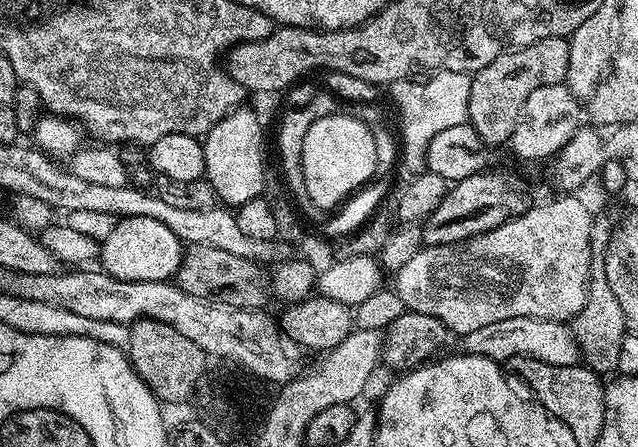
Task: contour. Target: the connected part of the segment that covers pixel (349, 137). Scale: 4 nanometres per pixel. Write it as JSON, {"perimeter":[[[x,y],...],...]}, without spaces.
{"perimeter":[[[354,113],[326,114],[306,133],[301,160],[305,192],[309,192],[309,200],[313,200],[316,211],[331,210],[338,202],[345,201],[358,186],[376,177],[377,149],[371,127]]]}

